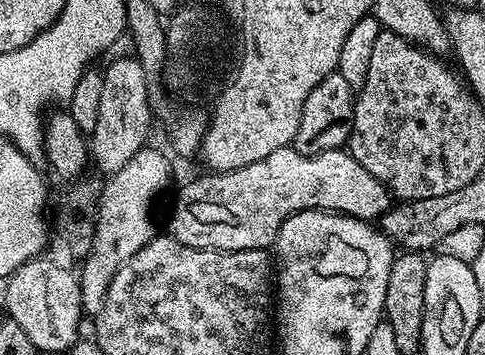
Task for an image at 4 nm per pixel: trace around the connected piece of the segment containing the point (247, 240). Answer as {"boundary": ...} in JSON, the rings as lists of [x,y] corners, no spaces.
{"boundary":[[[289,146],[282,150],[274,150],[274,154],[270,154],[266,158],[262,158],[262,162],[250,162],[250,166],[242,166],[238,170],[230,170],[229,172],[212,172],[204,174],[208,176],[200,176],[197,180],[192,180],[180,193],[176,196],[176,201],[172,204],[172,217],[168,220],[167,231],[172,239],[182,242],[191,248],[215,248],[218,252],[237,252],[238,250],[268,250],[276,243],[276,235],[280,233],[282,222],[286,222],[286,218],[290,218],[299,212],[306,210],[318,210],[319,212],[340,212],[343,216],[354,216],[359,220],[367,220],[369,222],[379,221],[380,217],[388,211],[390,207],[390,193],[386,185],[378,182],[378,178],[374,178],[374,174],[370,174],[370,170],[365,170],[363,166],[358,166],[358,162],[347,150],[335,148],[329,152],[322,154],[314,154],[313,156],[303,156],[301,152],[296,151],[295,147]]]}

